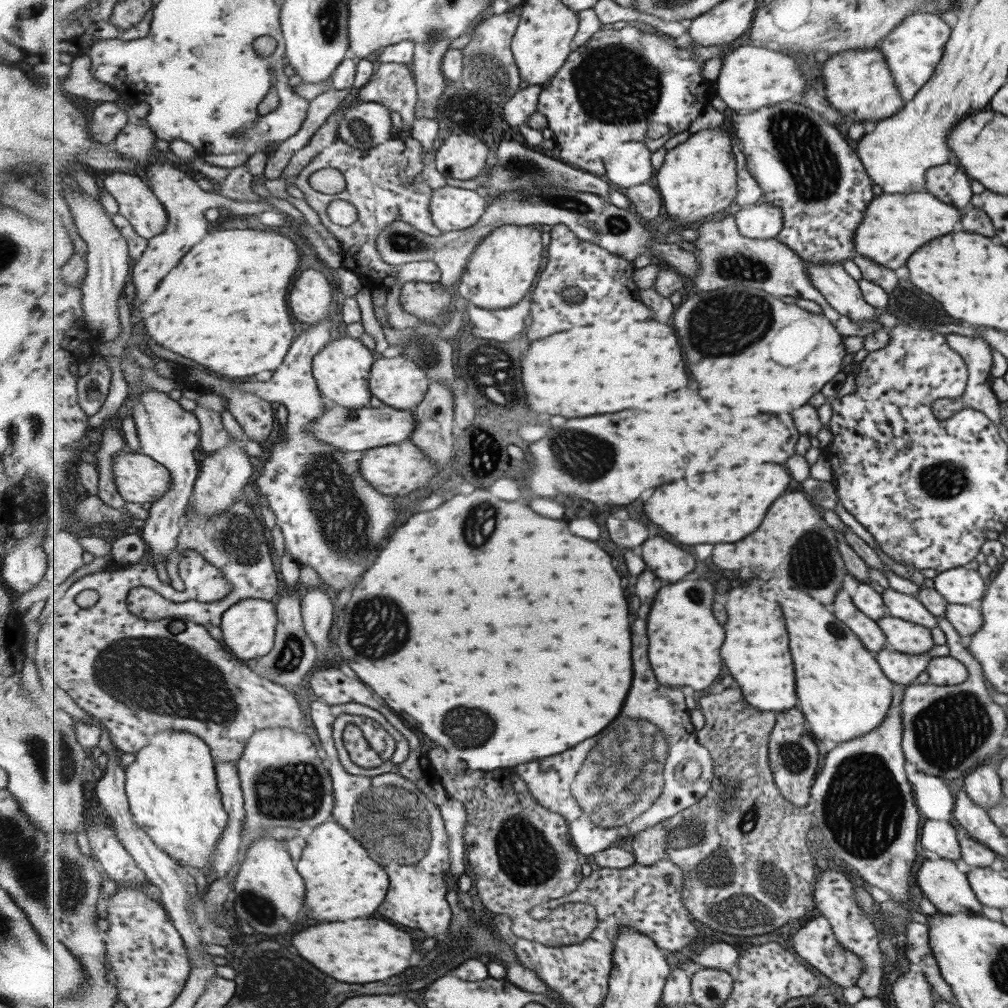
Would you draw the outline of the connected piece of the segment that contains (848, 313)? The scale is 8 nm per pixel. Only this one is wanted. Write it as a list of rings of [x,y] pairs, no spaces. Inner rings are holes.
[[[805,264],[815,290],[821,292],[830,308],[853,322],[875,320],[879,310],[862,299],[858,282],[845,273],[842,264]]]

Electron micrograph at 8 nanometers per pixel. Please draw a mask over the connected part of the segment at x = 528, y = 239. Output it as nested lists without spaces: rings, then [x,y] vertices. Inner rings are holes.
[[[505,224],[499,226],[471,254],[468,268],[463,270],[458,292],[470,305],[489,310],[499,310],[517,306],[529,290],[538,282],[539,268],[543,264],[545,244],[539,230],[533,226]]]

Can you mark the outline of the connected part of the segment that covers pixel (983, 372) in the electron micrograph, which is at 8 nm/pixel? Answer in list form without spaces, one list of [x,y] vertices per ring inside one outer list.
[[[946,334],[944,339],[947,346],[963,359],[966,372],[968,373],[965,390],[963,390],[963,402],[955,402],[955,404],[971,406],[972,409],[983,413],[993,425],[997,426],[1001,420],[1001,414],[999,414],[999,401],[991,389],[991,382],[993,380],[990,376],[991,347],[981,337],[973,338],[959,334]]]

